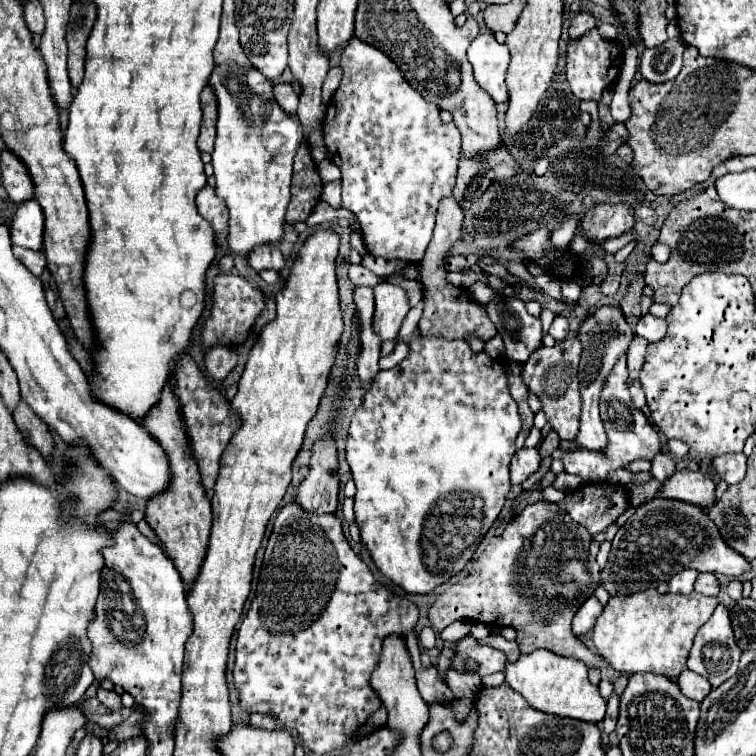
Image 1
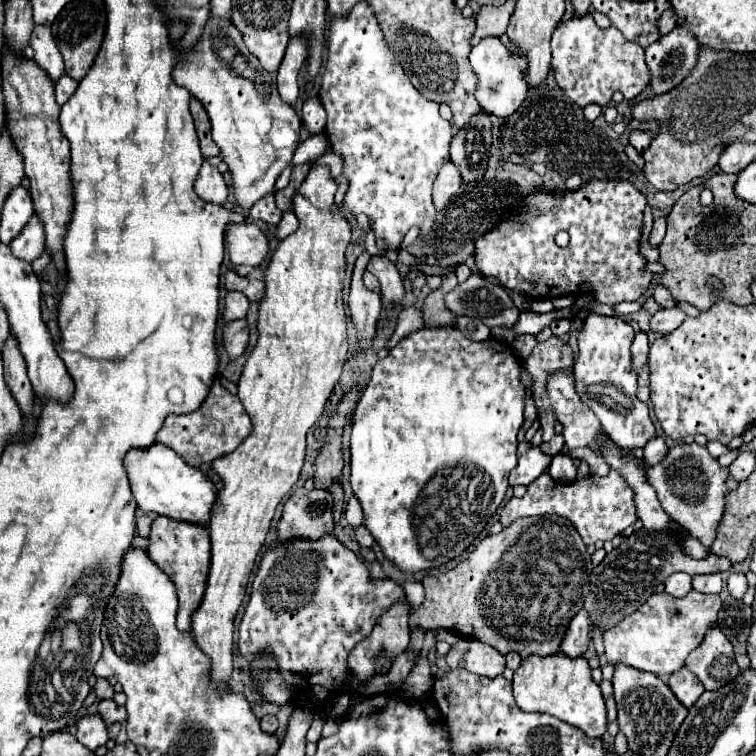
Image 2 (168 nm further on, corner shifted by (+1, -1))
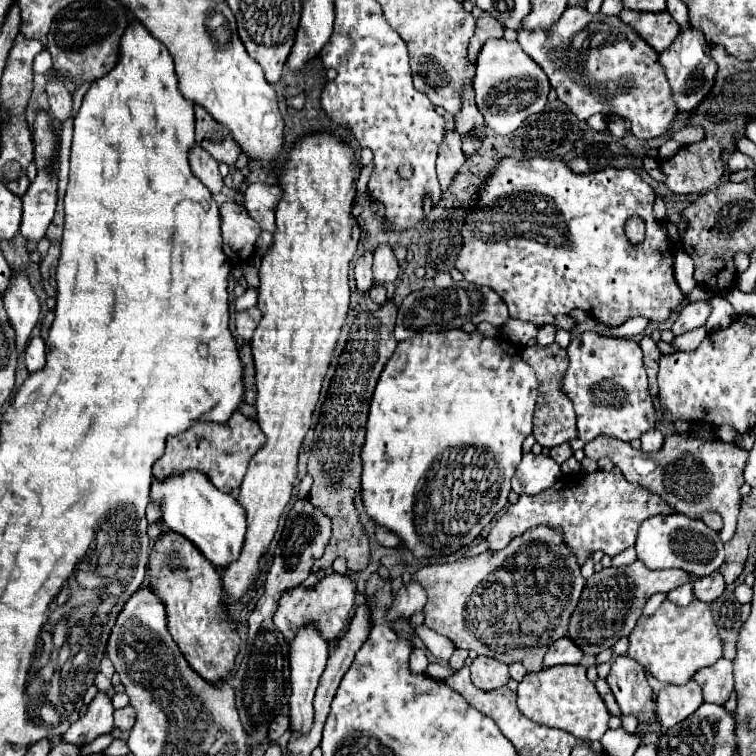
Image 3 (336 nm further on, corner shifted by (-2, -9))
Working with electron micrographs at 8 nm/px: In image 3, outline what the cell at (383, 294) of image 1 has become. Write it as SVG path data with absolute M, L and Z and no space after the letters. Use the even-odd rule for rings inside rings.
M381 243L377 249L375 249L375 263L373 263L373 275L375 275L375 281L385 285L385 283L393 283L399 275L399 263L393 255L393 247L387 245L387 243Z

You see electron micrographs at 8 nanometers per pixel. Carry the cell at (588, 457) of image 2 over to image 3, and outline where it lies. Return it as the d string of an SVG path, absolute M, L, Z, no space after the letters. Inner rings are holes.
M525 453L513 475L513 491L517 495L537 495L553 487L559 477L561 469L551 457Z

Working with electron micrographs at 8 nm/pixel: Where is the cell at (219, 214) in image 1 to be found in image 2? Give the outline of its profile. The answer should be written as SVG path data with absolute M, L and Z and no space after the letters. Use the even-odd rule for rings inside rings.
M208 163L202 165L200 175L194 183L194 191L206 203L214 203L214 205L224 205L228 199L228 187L224 183L224 177L218 173L216 167L212 167Z

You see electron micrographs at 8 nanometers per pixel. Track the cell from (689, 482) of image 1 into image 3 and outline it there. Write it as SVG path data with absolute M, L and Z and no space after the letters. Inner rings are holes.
M681 433L665 437L661 451L653 455L633 449L625 441L609 437L593 439L591 443L585 445L583 451L587 457L595 461L601 457L609 457L613 465L621 469L625 479L651 489L687 517L699 517L699 513L703 511L717 511L725 521L725 527L719 531L721 541L725 543L733 537L741 505L739 489L745 483L743 471L749 451L737 447L735 443L725 443L721 439L701 439L695 435L681 435Z

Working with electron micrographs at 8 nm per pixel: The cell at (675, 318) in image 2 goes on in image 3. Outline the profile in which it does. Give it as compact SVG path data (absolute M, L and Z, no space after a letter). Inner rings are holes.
M695 301L683 307L683 311L679 313L677 321L673 323L673 333L675 335L683 335L691 329L697 329L701 325L705 325L707 317L711 315L711 303L709 301Z

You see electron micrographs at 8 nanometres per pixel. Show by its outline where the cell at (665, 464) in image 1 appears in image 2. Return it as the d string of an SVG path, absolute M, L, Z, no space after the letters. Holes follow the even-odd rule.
M654 437L654 439L650 439L650 443L644 447L644 461L646 461L648 465L658 465L658 463L666 457L666 453L668 453L668 447L666 447L664 439L662 439L662 437Z

